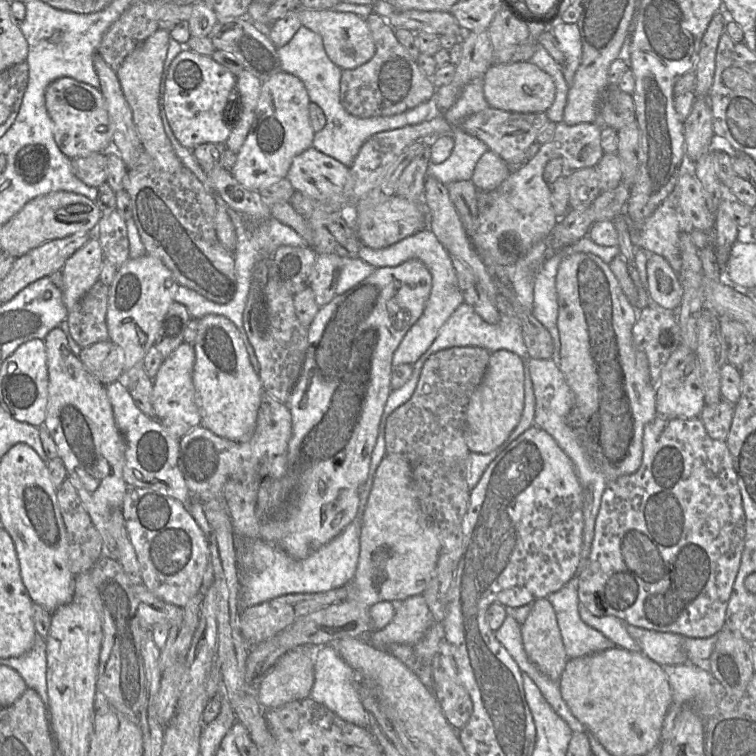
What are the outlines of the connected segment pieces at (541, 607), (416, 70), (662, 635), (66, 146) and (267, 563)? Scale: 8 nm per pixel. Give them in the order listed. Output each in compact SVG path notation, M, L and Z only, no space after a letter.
M540 598L531 604L530 612L521 624L524 649L532 663L551 680L558 682L568 661L556 613L548 598Z
M371 13L364 18L371 31L375 54L365 64L341 73L340 102L351 115L359 118L393 116L415 108L433 98L438 88L425 75L407 50L401 45L394 28L381 16Z
M626 625L626 630L640 652L661 666L688 663L688 657L682 645L684 636L633 625Z
M69 77L59 78L47 87L45 106L53 122L56 145L68 159L104 153L112 148L112 123L105 99L99 89Z
M355 517L340 534L301 560L262 539L256 539L245 548L236 548L240 606L246 608L285 594L326 592L352 582L359 559L360 530L361 523Z

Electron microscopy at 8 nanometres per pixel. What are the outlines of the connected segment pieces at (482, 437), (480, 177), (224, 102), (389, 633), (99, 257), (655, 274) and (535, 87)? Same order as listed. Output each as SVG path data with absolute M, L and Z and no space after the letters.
M506 350L493 352L486 374L468 405L464 439L469 451L489 453L502 445L517 426L523 406L524 359Z
M488 150L477 162L472 182L477 189L490 192L496 189L511 174L511 171L500 156Z
M183 47L169 66L164 89L164 111L168 124L185 148L193 150L206 143L224 144L228 139L232 119L238 109L230 115L225 109L236 93L236 76L211 57L197 54Z
M418 594L402 600L391 621L383 629L371 631L366 640L381 650L392 643L414 645L434 623L423 595Z
M95 236L66 261L61 270L64 284L62 299L69 312L99 281L103 261L104 254Z
M653 253L648 255L647 279L651 300L667 310L678 310L684 290L678 273L664 257Z
M529 61L493 64L483 76L484 96L490 108L517 113L547 112L556 96L553 78Z

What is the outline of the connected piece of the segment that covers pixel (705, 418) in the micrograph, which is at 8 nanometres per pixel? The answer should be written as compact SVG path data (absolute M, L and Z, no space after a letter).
M723 399L711 405L704 405L700 417L707 434L716 440L726 441L734 413L734 405Z

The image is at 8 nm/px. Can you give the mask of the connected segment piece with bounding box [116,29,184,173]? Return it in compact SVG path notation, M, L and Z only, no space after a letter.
M158 29L126 57L120 69L116 72L116 76L120 82L123 95L131 109L133 123L144 150L161 170L175 173L184 166L165 134L158 108L159 85L169 39L168 31Z

